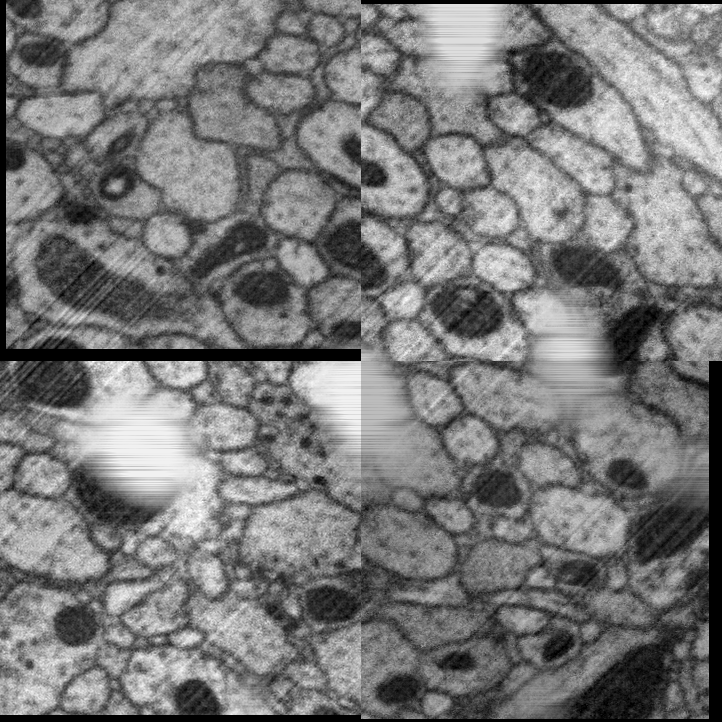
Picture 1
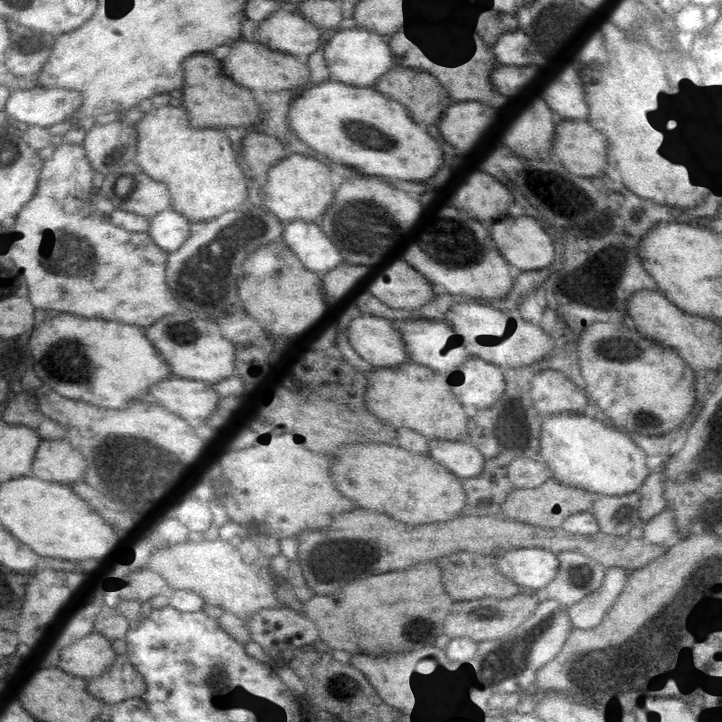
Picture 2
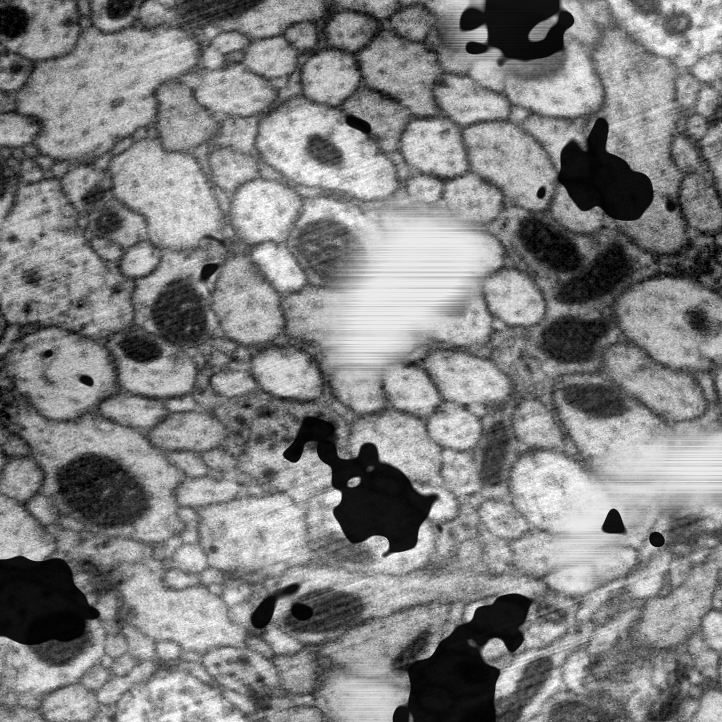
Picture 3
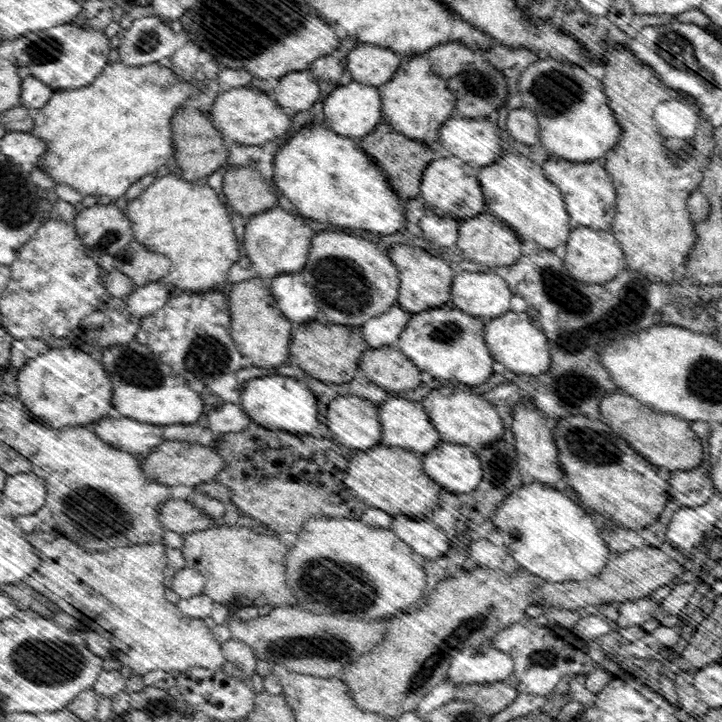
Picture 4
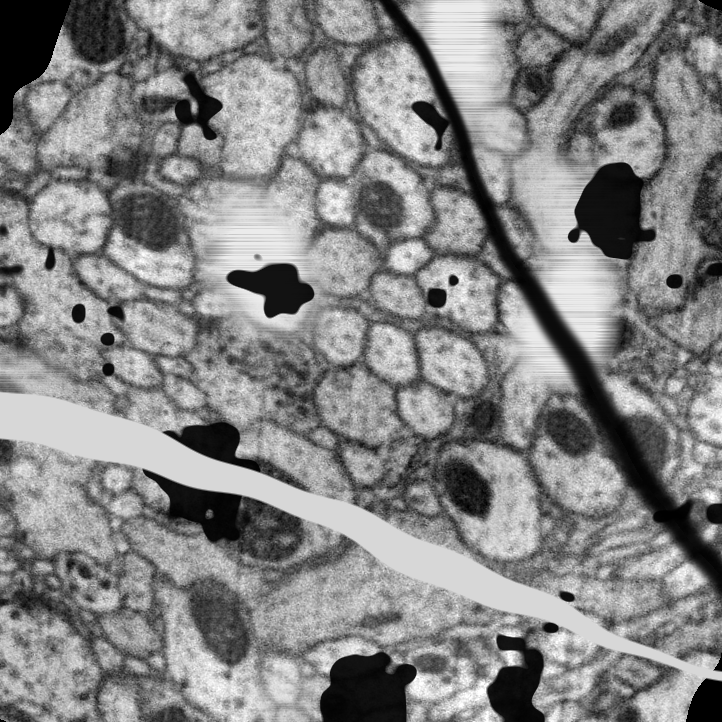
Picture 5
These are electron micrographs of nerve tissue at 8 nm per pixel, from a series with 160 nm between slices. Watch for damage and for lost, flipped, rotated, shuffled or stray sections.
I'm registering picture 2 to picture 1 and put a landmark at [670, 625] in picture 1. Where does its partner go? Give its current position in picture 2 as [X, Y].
[704, 570]

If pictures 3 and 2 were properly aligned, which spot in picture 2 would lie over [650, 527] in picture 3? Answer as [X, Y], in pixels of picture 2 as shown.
[665, 470]

